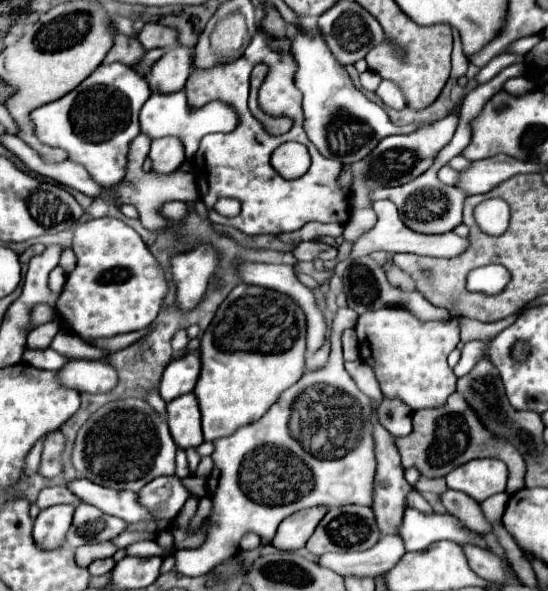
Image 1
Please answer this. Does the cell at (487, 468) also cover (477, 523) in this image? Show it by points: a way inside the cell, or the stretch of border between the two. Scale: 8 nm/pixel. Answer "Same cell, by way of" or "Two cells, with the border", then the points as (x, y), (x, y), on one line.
Two cells, with the border (448, 488), (466, 493), (480, 504)

